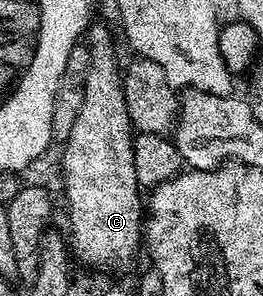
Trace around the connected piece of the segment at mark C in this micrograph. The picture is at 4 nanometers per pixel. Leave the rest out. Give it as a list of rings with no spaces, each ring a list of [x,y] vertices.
[[[102,22],[91,23],[88,29],[88,47],[90,49],[90,65],[88,66],[88,82],[84,84],[84,106],[80,106],[80,115],[76,117],[76,122],[72,125],[72,134],[68,134],[66,143],[61,149],[62,152],[62,188],[66,191],[66,210],[70,213],[70,232],[68,231],[68,244],[72,249],[72,256],[75,261],[83,260],[86,266],[94,270],[114,270],[117,264],[126,264],[134,255],[144,240],[144,200],[138,197],[140,185],[136,178],[136,166],[134,165],[134,136],[130,129],[130,119],[128,118],[128,106],[124,102],[124,86],[122,78],[123,69],[118,68],[118,56],[114,53],[114,40],[111,29]]]

